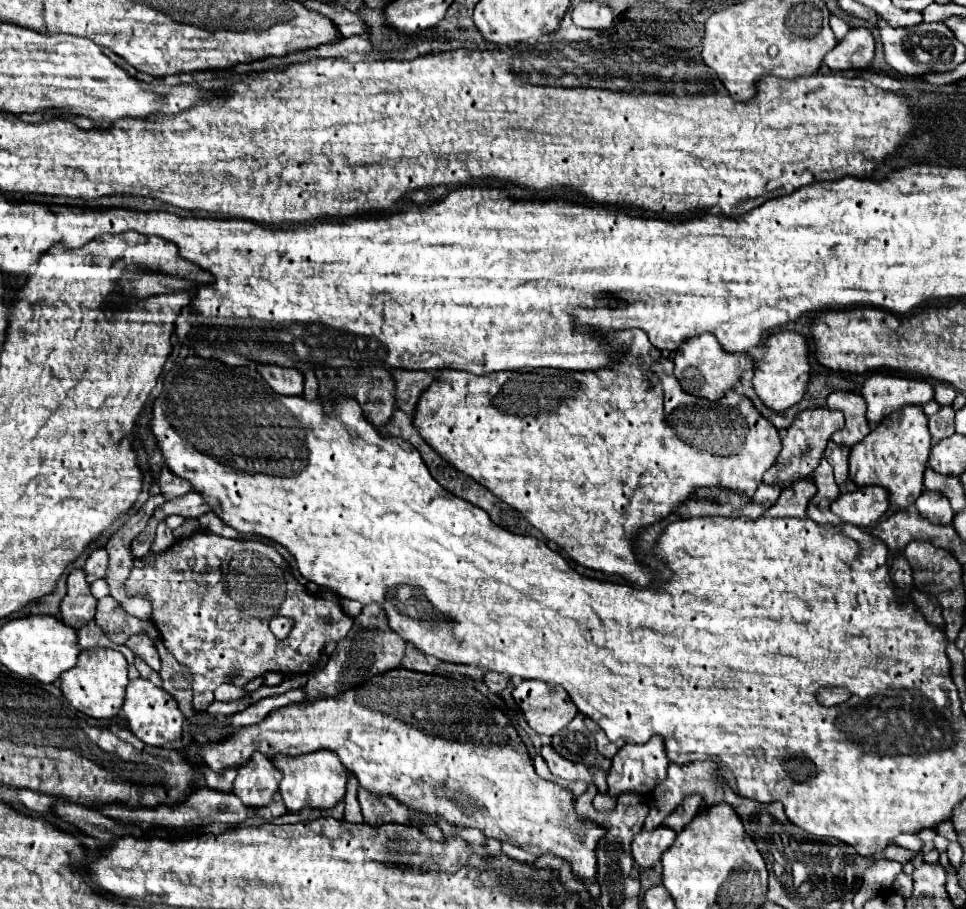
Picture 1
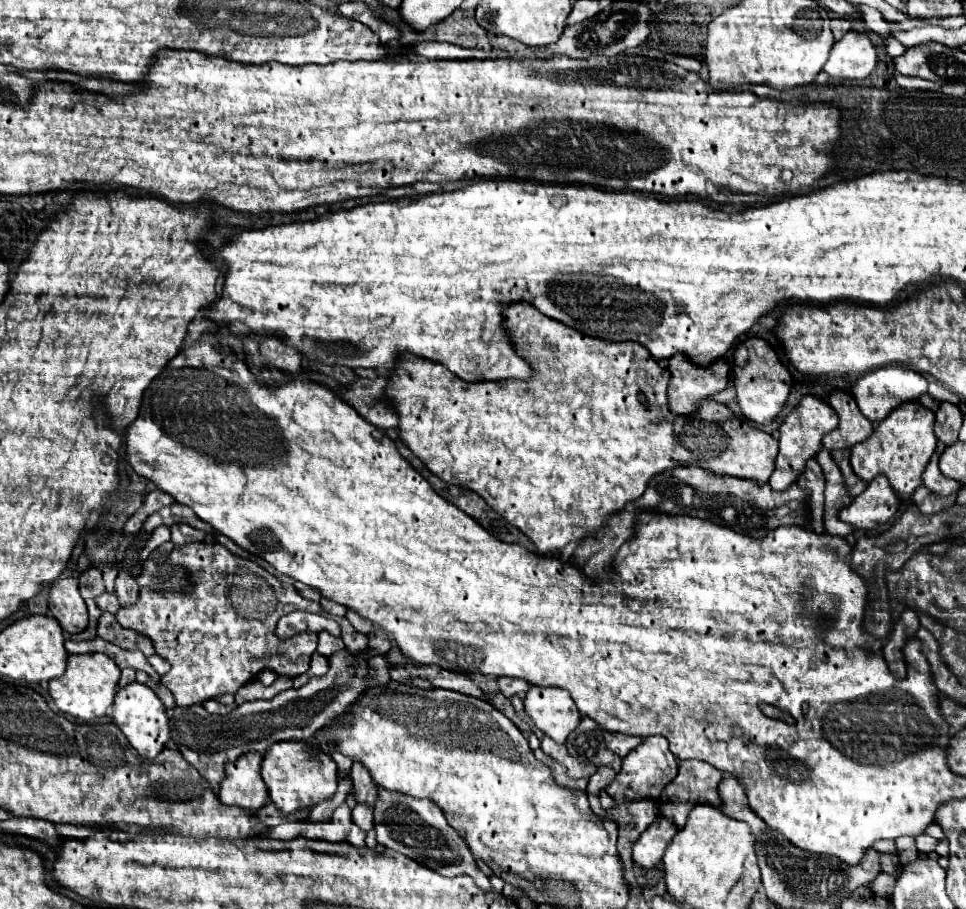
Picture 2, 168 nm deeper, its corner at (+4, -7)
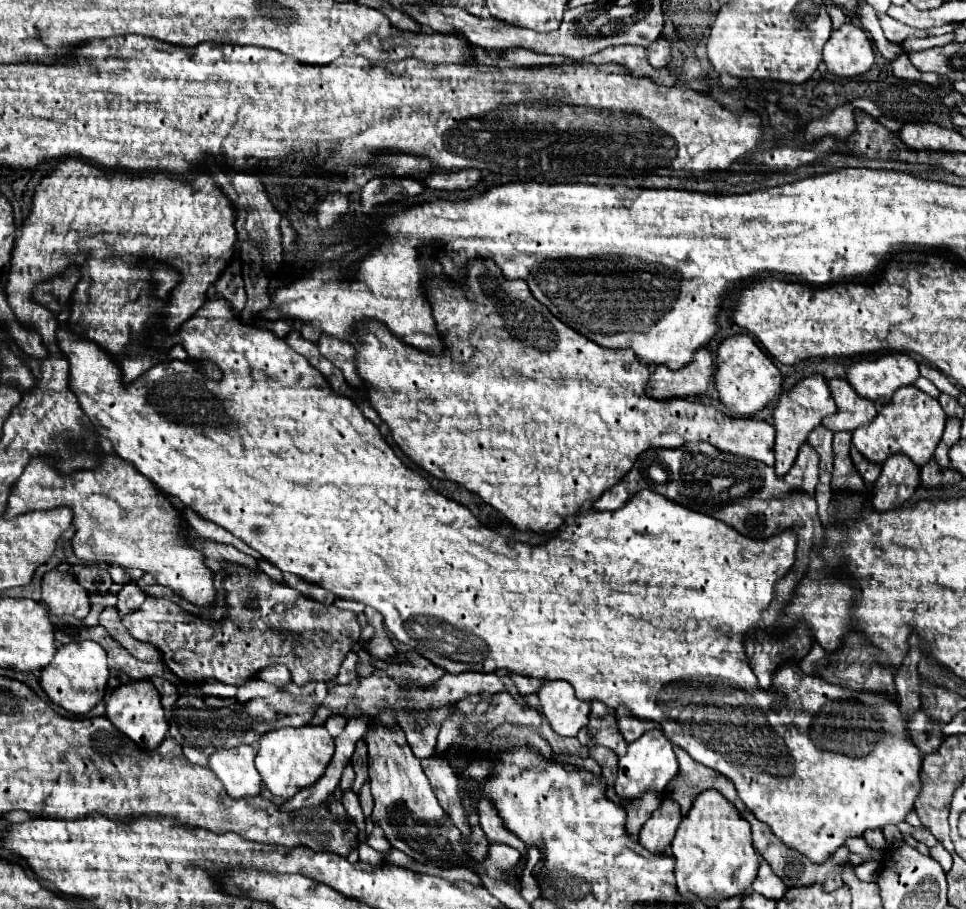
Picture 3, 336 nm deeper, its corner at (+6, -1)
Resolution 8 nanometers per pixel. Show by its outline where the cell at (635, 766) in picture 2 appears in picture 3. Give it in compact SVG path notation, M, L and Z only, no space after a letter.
M650 729L634 743L628 745L628 753L620 757L620 771L616 779L616 793L624 799L638 799L646 791L662 791L678 775L678 761L672 751L672 743L660 729Z

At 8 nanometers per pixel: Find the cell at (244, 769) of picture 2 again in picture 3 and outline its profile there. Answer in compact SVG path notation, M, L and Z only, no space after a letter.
M238 745L232 749L216 751L210 757L208 767L222 781L230 797L234 799L250 797L250 795L258 795L262 787L260 775L254 767L254 757L256 757L254 747Z

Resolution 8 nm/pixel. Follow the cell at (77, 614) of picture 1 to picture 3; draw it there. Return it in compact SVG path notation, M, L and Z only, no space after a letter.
M48 571L42 579L42 599L54 615L74 615L84 619L90 611L88 591L68 573Z

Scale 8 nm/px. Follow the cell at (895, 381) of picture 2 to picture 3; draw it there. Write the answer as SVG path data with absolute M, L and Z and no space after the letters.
M900 351L854 361L848 367L848 383L858 395L884 405L892 399L894 391L912 385L920 377L916 361Z

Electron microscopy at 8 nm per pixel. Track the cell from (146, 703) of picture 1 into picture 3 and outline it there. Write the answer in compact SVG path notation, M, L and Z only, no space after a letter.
M132 681L132 683L124 683L124 685L116 687L106 697L104 705L106 705L106 719L110 719L112 725L122 735L132 739L138 747L142 747L146 751L156 749L168 733L168 721L164 717L164 709L162 709L162 703L160 703L160 693L150 681Z

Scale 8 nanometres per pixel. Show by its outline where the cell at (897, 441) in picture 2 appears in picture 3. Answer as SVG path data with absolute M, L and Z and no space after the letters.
M914 385L902 387L894 393L894 399L890 399L890 403L886 403L870 423L866 423L866 427L858 427L858 431L852 433L852 443L872 463L884 463L884 459L894 453L906 453L922 467L934 455L934 449L942 439L946 419L948 417L938 399L926 395Z

